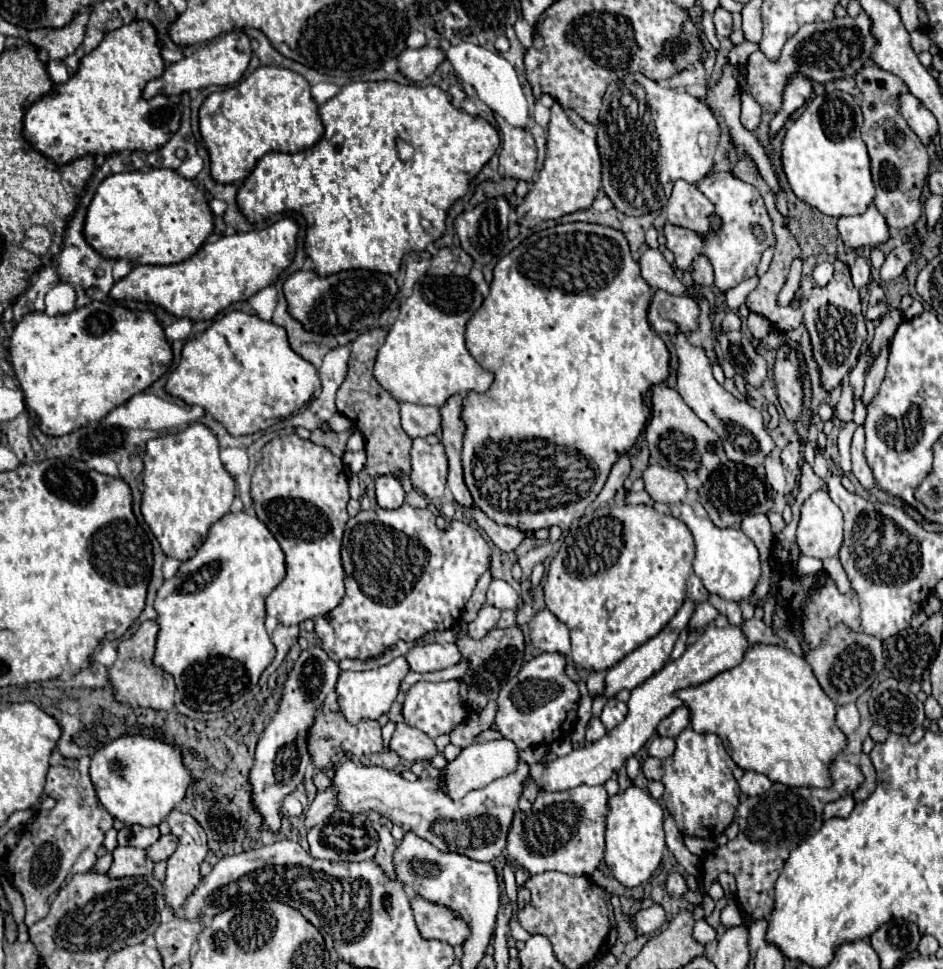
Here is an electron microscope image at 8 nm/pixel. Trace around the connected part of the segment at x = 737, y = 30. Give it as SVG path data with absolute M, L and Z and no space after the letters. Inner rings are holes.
M733 14L733 27L730 35L730 41L734 44L740 44L744 41L744 35L742 31L742 18L741 14Z

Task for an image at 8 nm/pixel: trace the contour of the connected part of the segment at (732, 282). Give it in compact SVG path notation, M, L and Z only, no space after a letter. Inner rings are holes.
M711 173L705 179L701 179L699 189L715 205L715 213L721 219L721 227L717 231L711 231L707 239L701 239L697 233L689 231L689 229L675 227L675 225L667 223L665 225L665 239L667 239L665 245L675 255L675 265L683 271L689 269L693 257L707 255L713 263L713 269L715 269L715 285L721 291L727 291L731 287L737 287L743 279L749 279L755 275L755 269L761 261L761 253L767 247L775 245L773 223L767 215L761 193L753 185L737 179L733 173ZM755 223L759 223L765 229L765 237L767 237L765 243L759 243L751 233Z

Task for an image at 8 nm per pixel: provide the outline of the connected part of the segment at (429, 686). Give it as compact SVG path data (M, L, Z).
M419 681L405 695L405 703L403 703L403 719L405 719L405 723L411 725L411 727L417 727L419 731L423 731L425 735L429 735L433 739L437 735L451 733L467 717L469 717L469 711L465 707L463 699L459 697L459 681L445 681L445 683Z

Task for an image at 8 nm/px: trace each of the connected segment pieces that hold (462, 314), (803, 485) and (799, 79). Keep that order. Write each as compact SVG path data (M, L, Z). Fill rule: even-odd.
M421 277L379 349L373 371L379 385L399 401L433 407L443 407L457 393L485 393L493 373L483 371L465 347L465 325L481 303L483 295L469 277Z
M805 463L803 471L801 471L801 479L799 479L799 495L797 495L797 505L801 505L811 493L815 493L817 489L823 489L825 481L819 479L813 469Z
M793 75L783 91L783 107L781 111L777 111L777 115L771 121L771 129L769 129L769 139L775 139L775 135L783 129L783 125L787 123L787 119L799 109L803 107L803 103L811 97L813 93L813 81L805 75Z

